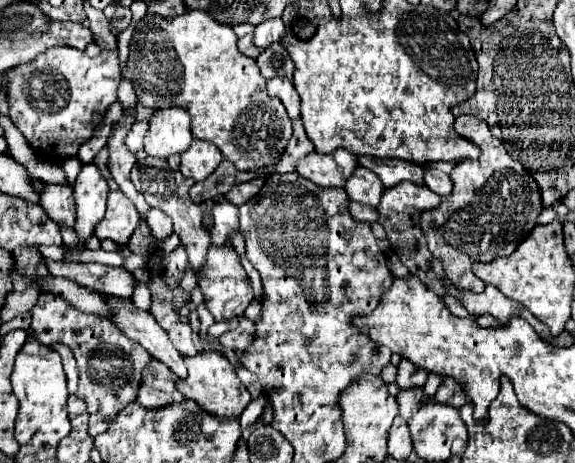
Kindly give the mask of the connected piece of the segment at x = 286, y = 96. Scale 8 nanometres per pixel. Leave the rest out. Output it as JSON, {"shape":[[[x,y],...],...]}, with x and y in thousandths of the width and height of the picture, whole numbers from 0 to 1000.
{"shape":[[[480,166],[480,171],[470,171],[463,179],[466,179],[466,201],[483,205],[483,214],[494,222],[494,231],[501,240],[501,253],[508,261],[522,257],[522,210],[518,210],[508,175]]]}

